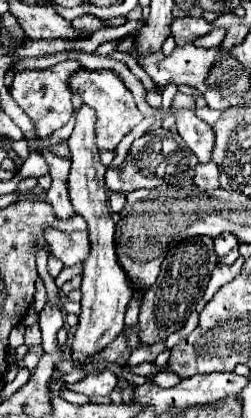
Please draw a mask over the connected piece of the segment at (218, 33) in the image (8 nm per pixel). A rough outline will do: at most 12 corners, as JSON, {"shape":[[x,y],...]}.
{"shape":[[215,28],[193,42],[195,46],[203,48],[217,48],[226,30]]}

